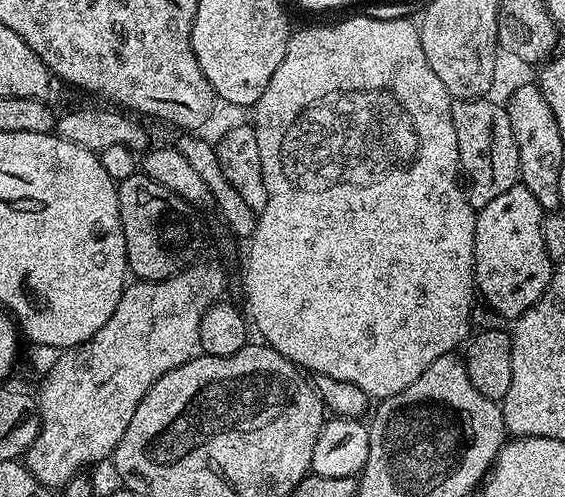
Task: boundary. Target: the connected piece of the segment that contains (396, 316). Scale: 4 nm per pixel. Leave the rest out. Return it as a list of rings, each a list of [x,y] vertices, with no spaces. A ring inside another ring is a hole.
[[[352,16],[349,20],[324,24],[321,28],[300,28],[297,32],[295,29],[288,38],[286,58],[278,62],[278,70],[274,70],[270,86],[266,86],[262,98],[258,98],[254,105],[254,127],[258,154],[262,154],[265,194],[263,208],[256,218],[256,229],[246,244],[244,300],[248,303],[247,315],[253,325],[256,323],[259,339],[297,368],[316,376],[354,382],[354,386],[362,386],[368,397],[377,401],[406,390],[414,378],[422,378],[422,374],[426,374],[426,366],[431,366],[448,352],[456,352],[459,344],[461,347],[470,336],[472,296],[477,295],[474,275],[476,212],[462,187],[453,103],[453,96],[446,86],[442,86],[442,78],[438,78],[438,74],[430,70],[430,62],[426,62],[426,50],[422,50],[420,30],[415,23],[379,20],[376,16]]]

